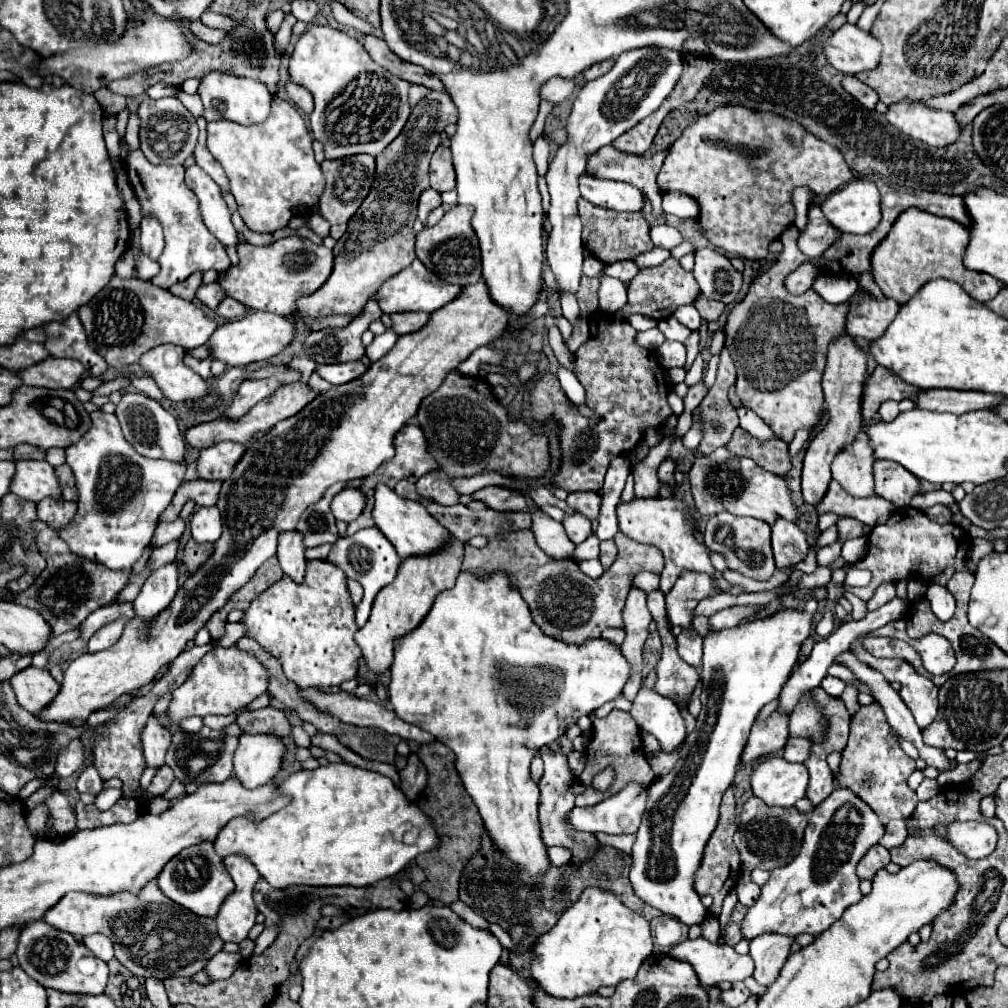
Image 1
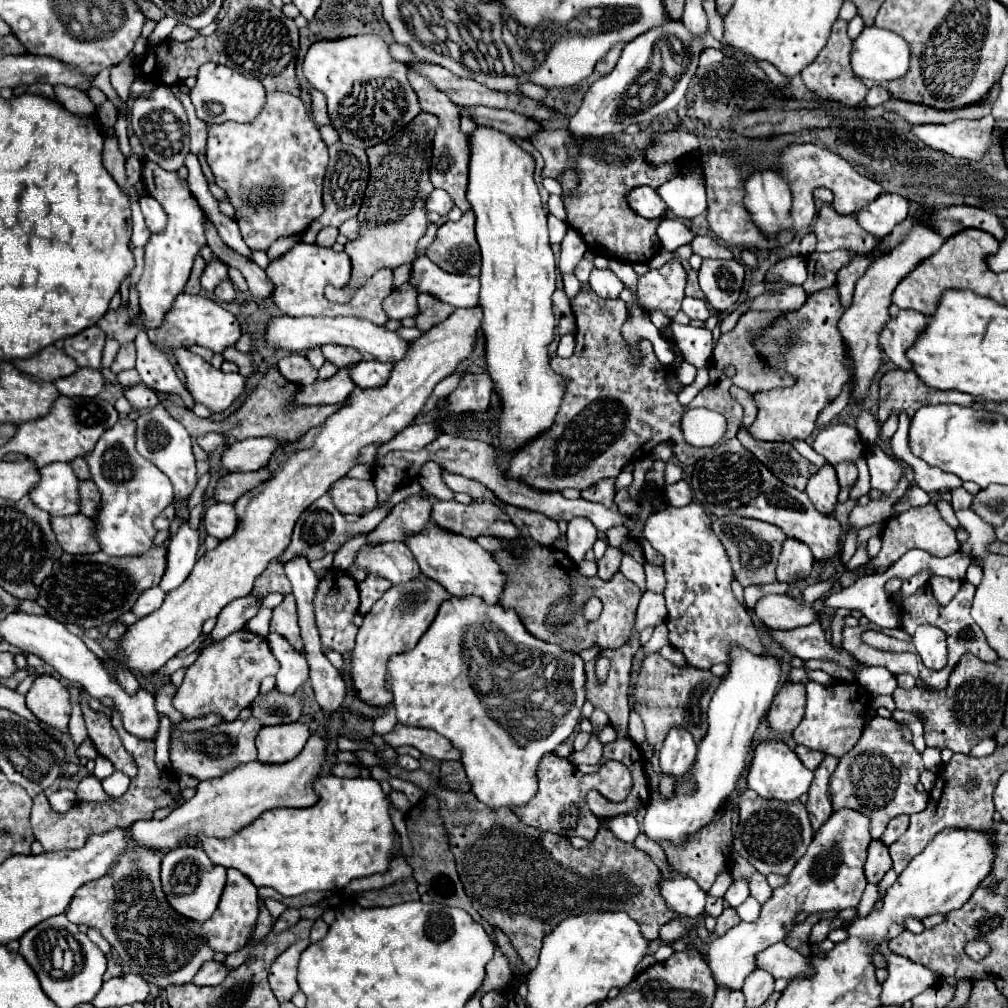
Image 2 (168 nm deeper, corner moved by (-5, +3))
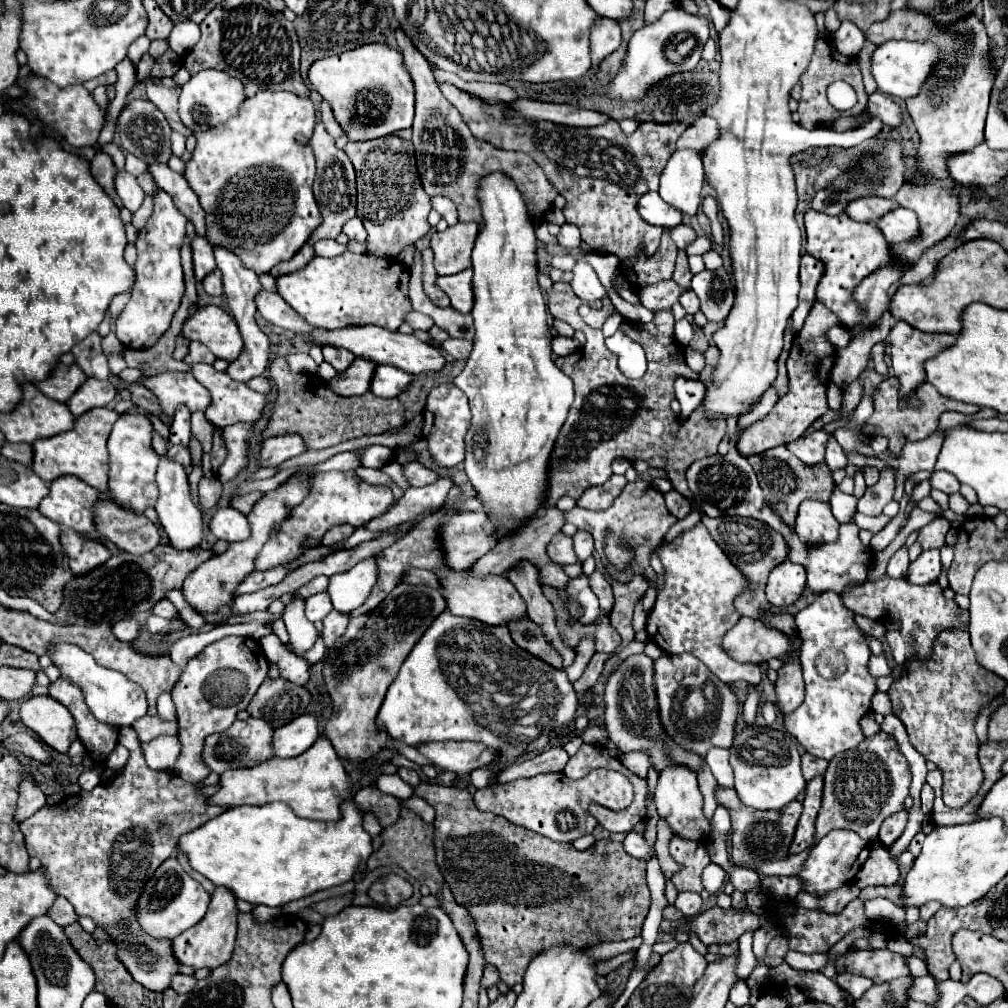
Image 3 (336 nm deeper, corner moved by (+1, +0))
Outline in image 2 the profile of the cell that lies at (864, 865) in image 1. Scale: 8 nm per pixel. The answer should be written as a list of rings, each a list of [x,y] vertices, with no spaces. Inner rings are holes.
[[[873,840],[869,846],[869,856],[865,862],[865,878],[871,884],[879,884],[887,870],[893,868],[889,848],[881,840]]]

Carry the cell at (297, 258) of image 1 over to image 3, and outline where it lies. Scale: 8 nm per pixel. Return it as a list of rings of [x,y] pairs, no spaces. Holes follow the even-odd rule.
[[[345,251],[337,257],[313,257],[303,269],[279,275],[275,279],[279,295],[295,313],[313,327],[337,329],[343,325],[371,323],[397,331],[411,303],[407,297],[409,269],[397,259],[373,259],[373,255],[355,255]]]

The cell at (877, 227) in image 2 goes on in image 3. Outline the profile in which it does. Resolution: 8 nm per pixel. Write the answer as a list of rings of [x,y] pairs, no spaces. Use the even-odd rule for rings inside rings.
[[[897,207],[897,209],[885,213],[883,217],[879,217],[875,221],[875,225],[881,229],[887,243],[899,243],[899,241],[915,239],[917,231],[919,231],[917,215],[913,215],[913,211],[909,211],[905,207]]]

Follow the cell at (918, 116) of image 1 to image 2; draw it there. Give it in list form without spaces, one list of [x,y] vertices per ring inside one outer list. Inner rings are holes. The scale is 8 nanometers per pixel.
[[[991,116],[981,120],[955,120],[951,124],[921,124],[913,132],[927,146],[963,160],[981,160],[989,146],[995,120]]]

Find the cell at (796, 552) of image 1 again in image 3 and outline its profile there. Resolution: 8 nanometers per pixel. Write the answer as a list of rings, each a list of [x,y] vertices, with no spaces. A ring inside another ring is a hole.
[[[793,561],[779,563],[767,581],[767,599],[771,605],[791,605],[805,589],[805,567]]]

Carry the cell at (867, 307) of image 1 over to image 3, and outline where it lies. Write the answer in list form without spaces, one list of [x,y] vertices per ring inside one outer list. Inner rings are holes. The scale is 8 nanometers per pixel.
[[[899,321],[889,333],[891,363],[895,377],[901,383],[901,397],[913,393],[913,389],[925,381],[923,361],[937,355],[937,351],[949,347],[955,335],[949,333],[925,333]]]

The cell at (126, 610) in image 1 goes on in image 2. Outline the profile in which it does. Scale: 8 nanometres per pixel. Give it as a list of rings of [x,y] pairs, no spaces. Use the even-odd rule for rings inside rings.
[[[153,586],[147,592],[143,592],[143,596],[139,596],[139,600],[133,606],[133,612],[139,618],[143,618],[143,616],[155,612],[163,604],[163,600],[165,600],[165,592],[159,586]]]

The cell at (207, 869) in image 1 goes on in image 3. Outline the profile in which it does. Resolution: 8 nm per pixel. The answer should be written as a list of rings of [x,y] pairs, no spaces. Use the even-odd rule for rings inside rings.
[[[169,857],[157,867],[153,877],[143,887],[141,903],[139,903],[139,925],[151,937],[175,939],[185,929],[193,927],[203,919],[209,907],[209,901],[211,901],[211,895],[203,889],[203,885],[187,875],[187,871],[181,867],[177,857]]]

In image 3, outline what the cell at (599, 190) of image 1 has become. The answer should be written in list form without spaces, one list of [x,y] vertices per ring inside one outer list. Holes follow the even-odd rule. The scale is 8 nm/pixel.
[[[649,191],[649,193],[641,195],[641,199],[637,203],[637,211],[639,211],[643,221],[647,221],[649,225],[659,225],[663,229],[677,227],[683,221],[681,211],[677,211],[675,207],[669,207],[659,197],[657,191]]]

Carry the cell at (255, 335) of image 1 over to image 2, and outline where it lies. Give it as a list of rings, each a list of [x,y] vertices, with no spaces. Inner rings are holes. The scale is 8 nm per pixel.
[[[277,316],[269,320],[265,340],[269,346],[283,348],[289,352],[303,352],[315,346],[323,344],[339,344],[339,346],[351,346],[361,352],[365,360],[379,360],[379,362],[399,362],[403,356],[407,356],[409,342],[403,340],[397,332],[391,332],[383,326],[371,324],[369,320],[359,320],[359,318],[291,318],[291,316]]]

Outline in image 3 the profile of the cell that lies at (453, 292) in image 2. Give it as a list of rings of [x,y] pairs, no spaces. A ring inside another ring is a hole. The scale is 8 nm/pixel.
[[[461,271],[449,277],[437,277],[437,285],[451,299],[451,307],[463,315],[467,315],[473,307],[473,291],[471,291],[471,275],[473,271]]]

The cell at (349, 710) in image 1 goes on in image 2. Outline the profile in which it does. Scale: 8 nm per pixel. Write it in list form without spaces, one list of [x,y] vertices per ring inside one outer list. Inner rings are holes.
[[[397,724],[395,732],[383,736],[387,740],[387,744],[391,744],[393,748],[399,746],[413,746],[417,748],[421,754],[437,758],[437,760],[461,760],[461,752],[441,734],[437,734],[435,730],[427,730],[427,728],[409,728],[403,724]]]

